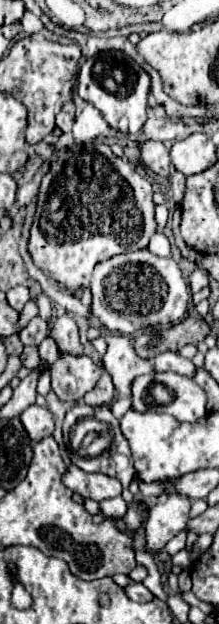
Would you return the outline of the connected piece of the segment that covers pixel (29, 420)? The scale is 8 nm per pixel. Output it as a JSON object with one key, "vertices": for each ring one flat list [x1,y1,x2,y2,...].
{"vertices":[[30,405,22,415,20,415,22,425,28,431,31,441,40,441,45,437,50,437,54,431,54,417,46,407]]}

